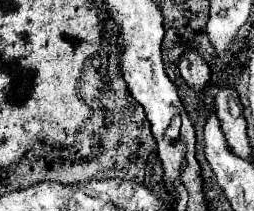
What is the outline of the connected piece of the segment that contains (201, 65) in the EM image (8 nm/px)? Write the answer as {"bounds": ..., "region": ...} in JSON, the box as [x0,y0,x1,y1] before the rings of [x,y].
{"bounds":[179,49,211,91],"region":[[[189,49],[181,57],[179,71],[181,71],[181,77],[187,81],[187,85],[193,87],[195,91],[203,91],[205,85],[209,83],[209,79],[211,79],[209,65],[201,59],[201,55],[195,49]]]}

